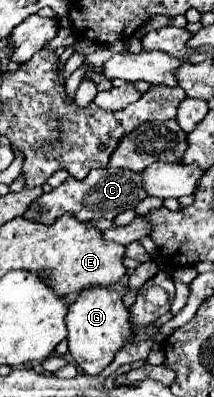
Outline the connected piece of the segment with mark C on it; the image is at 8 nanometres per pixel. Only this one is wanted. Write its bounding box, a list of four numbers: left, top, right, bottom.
[22,169,146,225]

